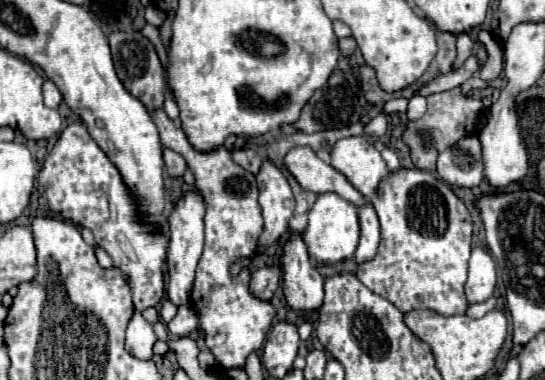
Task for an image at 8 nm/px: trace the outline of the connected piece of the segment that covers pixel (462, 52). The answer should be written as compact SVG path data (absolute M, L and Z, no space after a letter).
M469 35L457 37L457 57L453 61L453 69L459 69L465 63L465 59L471 55L471 47L473 47L473 41Z

